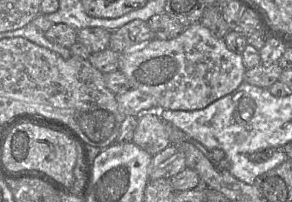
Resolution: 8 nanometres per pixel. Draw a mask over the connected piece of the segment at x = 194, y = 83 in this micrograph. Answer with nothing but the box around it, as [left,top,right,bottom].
[119,22,246,111]

